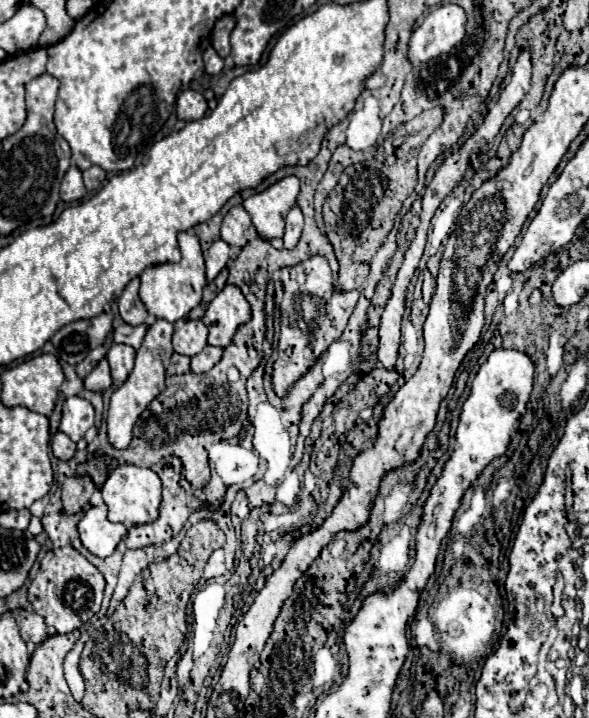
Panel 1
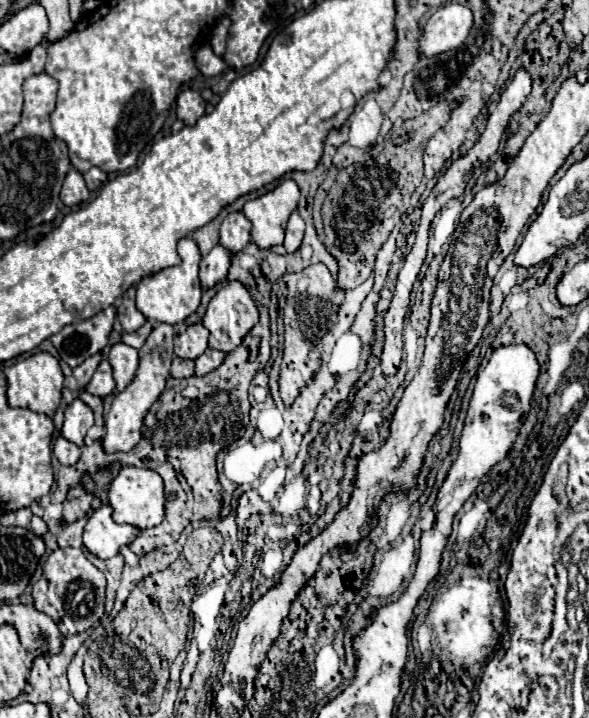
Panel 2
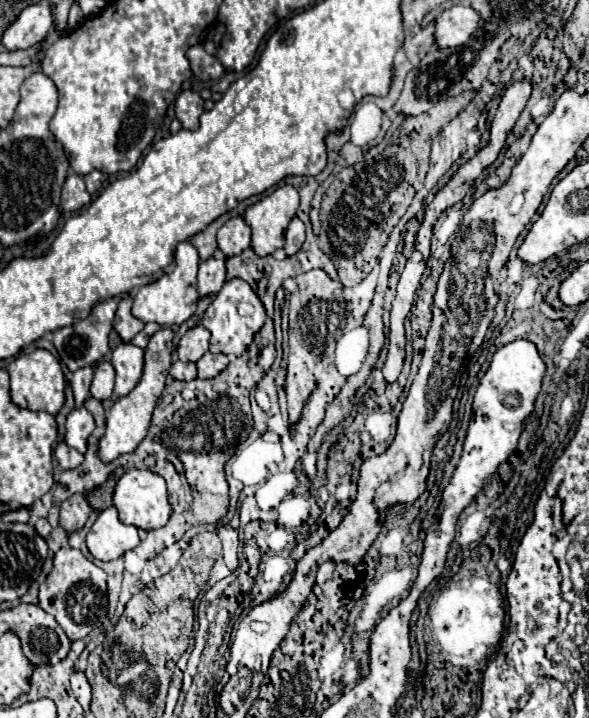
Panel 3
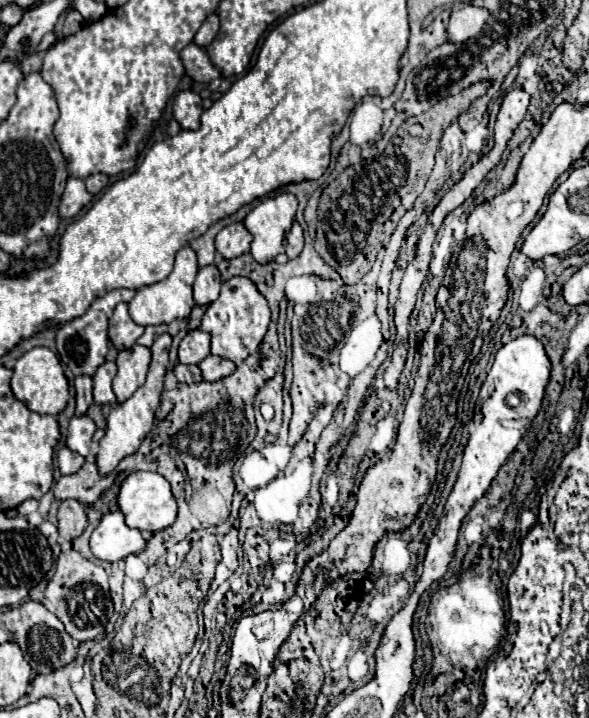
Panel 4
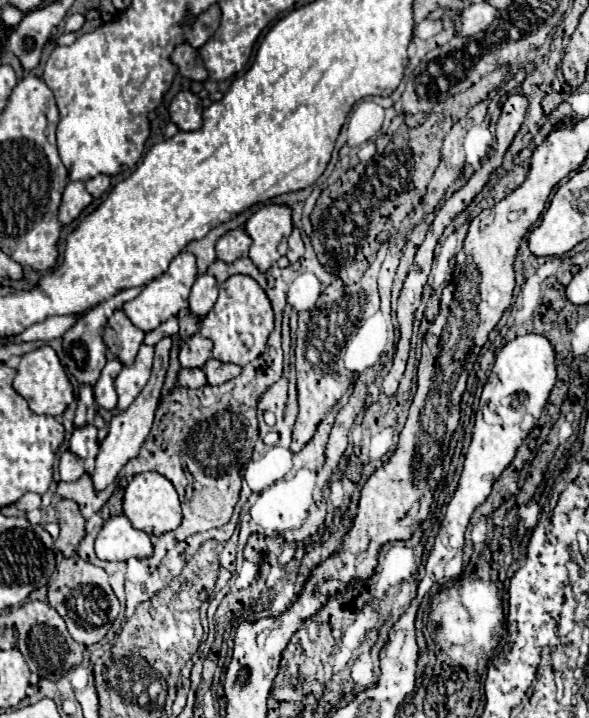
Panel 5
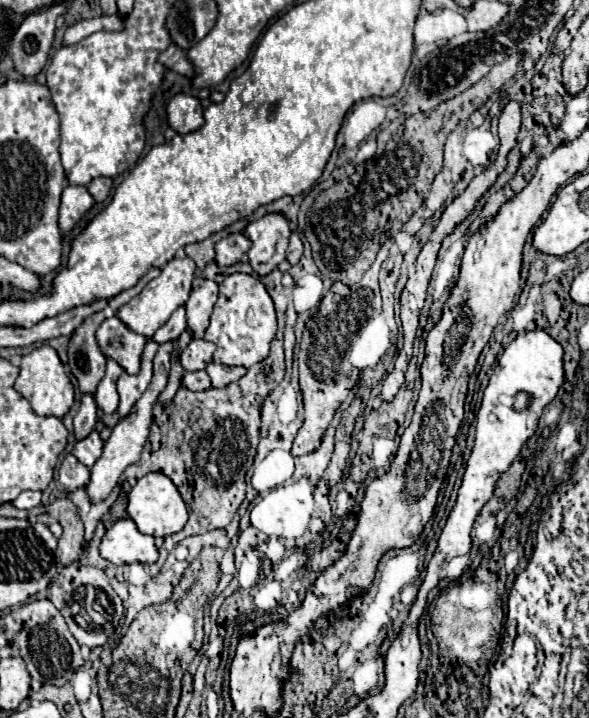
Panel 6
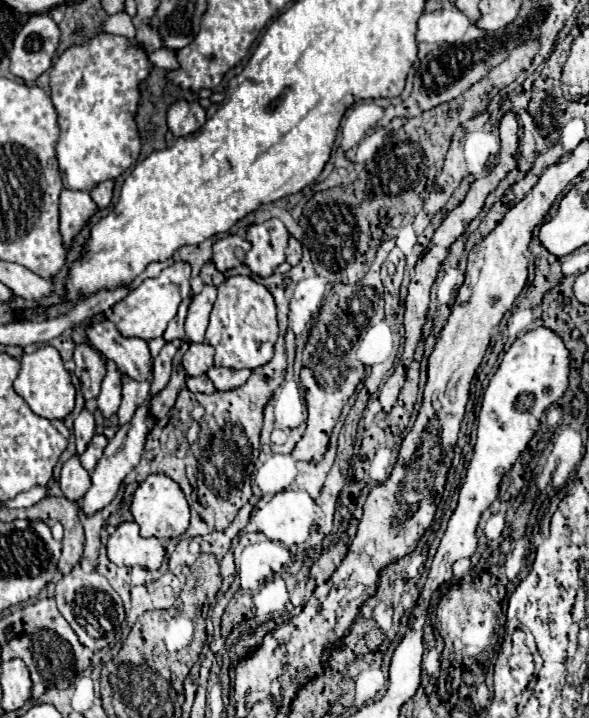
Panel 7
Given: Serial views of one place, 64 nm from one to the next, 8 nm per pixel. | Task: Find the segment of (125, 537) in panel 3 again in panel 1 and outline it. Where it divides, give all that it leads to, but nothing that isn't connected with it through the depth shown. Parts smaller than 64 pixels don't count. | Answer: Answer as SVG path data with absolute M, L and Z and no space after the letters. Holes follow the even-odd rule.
M86 506L78 522L82 544L98 558L106 558L116 550L116 544L126 534L124 524L112 524L106 518L106 506Z

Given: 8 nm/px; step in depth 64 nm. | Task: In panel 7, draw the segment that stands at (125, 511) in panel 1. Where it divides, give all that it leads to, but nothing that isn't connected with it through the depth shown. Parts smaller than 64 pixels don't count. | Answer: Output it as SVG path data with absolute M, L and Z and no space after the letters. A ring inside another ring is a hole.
M150 474L144 482L138 484L132 496L130 512L134 516L134 522L140 526L140 534L144 538L150 538L150 536L164 538L164 540L178 538L180 534L186 532L188 522L190 522L190 508L188 508L184 492L172 478L164 474Z

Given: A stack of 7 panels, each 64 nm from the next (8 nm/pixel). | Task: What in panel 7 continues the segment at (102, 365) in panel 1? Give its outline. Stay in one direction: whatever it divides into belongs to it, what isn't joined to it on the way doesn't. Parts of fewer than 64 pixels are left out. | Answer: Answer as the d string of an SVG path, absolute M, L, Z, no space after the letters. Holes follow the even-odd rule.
M108 360L106 366L108 366L108 372L106 372L106 378L102 380L102 388L100 388L100 396L96 398L96 404L98 404L100 412L106 418L110 418L112 414L118 412L118 406L122 400L122 394L120 394L122 372L116 368L116 362L112 362L112 360Z

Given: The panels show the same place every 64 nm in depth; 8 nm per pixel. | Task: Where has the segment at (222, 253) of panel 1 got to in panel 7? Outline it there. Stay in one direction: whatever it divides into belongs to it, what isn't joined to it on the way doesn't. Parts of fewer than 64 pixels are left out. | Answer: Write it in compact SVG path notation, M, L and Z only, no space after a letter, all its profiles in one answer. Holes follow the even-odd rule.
M206 284L202 292L192 296L192 302L188 306L188 316L186 316L186 334L184 334L186 340L204 342L204 332L208 328L208 316L214 300L216 300L214 284Z

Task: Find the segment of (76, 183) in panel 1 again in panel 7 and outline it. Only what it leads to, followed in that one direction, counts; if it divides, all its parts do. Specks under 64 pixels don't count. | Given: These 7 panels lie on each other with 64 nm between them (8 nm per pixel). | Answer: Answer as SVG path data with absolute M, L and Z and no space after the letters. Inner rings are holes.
M68 190L60 194L60 232L64 244L70 246L72 238L80 232L84 222L96 212L96 202L86 190Z

